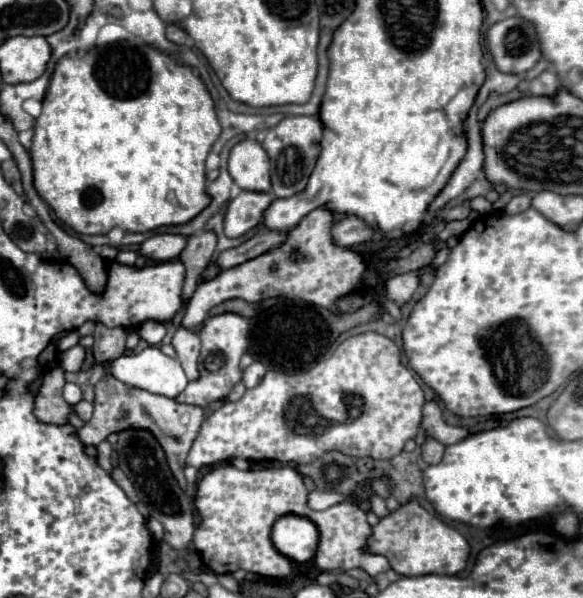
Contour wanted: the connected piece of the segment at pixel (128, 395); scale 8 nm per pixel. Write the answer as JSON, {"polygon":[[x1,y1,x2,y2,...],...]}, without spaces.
{"polygon":[[109,371,101,379,105,385,95,385,95,399,93,399,93,417,79,429,79,439,85,445,99,445,103,439,107,439,111,433,121,433,123,429,147,429,163,447,167,453,169,469,173,471,175,479,183,489,187,489,187,481,183,477,185,459,187,453,199,435,201,423,203,423,203,409,197,405,183,405,173,399,147,393,143,389,135,389,129,385,123,385,119,379,115,379]]}

